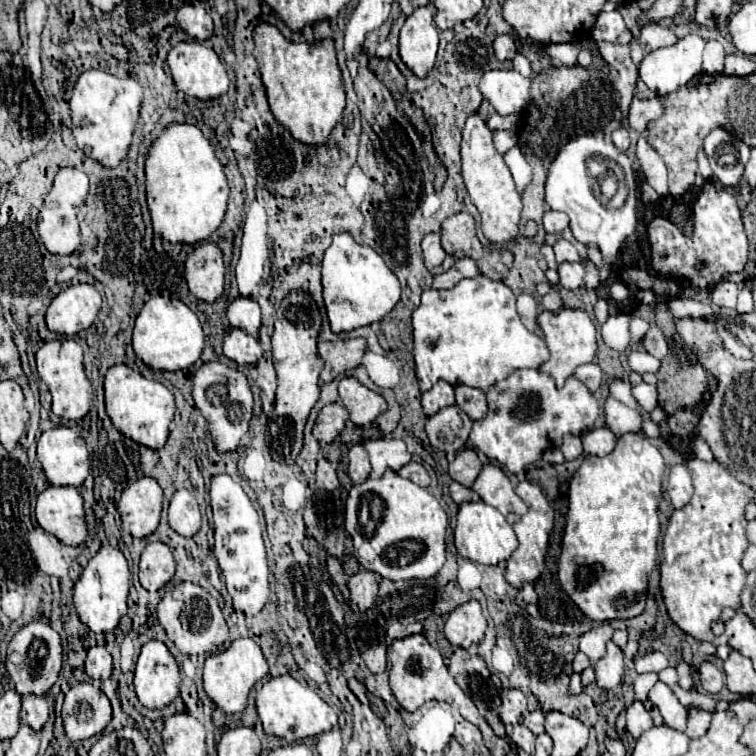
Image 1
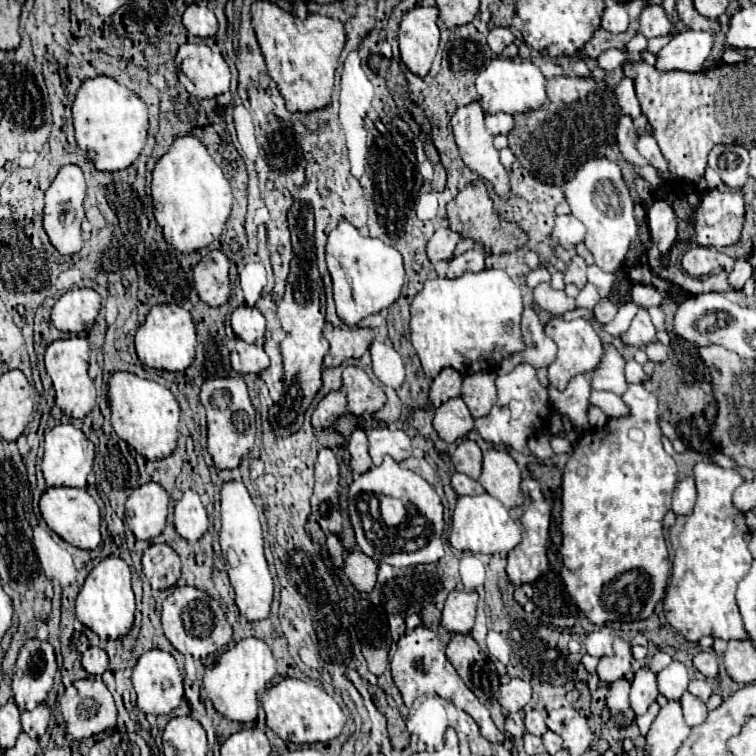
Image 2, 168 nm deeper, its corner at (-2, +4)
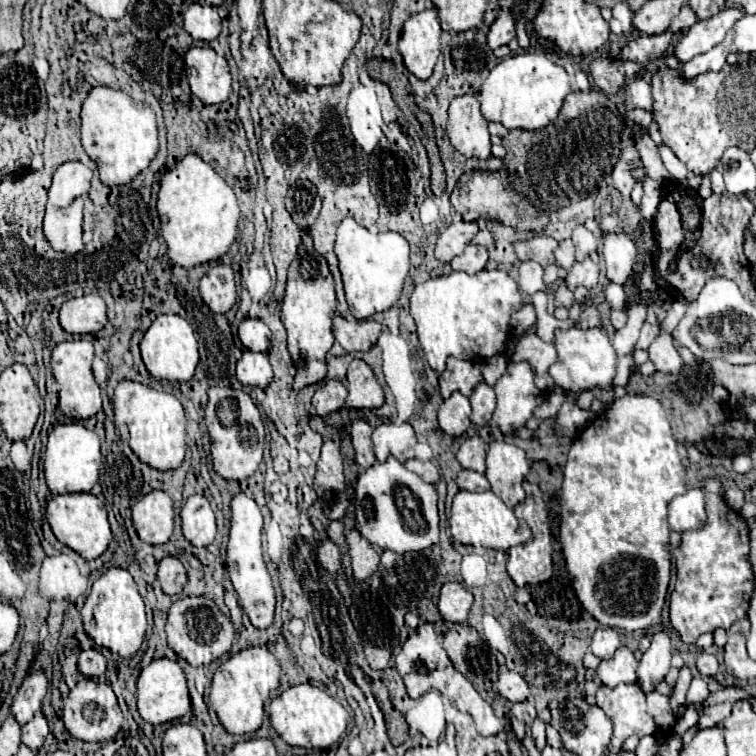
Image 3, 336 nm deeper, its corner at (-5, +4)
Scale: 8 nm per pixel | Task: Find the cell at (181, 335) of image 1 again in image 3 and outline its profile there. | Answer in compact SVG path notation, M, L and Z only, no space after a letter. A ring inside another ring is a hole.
M162 314L158 316L152 326L146 330L142 342L142 360L146 364L146 370L160 380L170 380L170 382L188 382L194 376L194 370L198 366L198 340L192 330L192 326L176 316L176 314Z

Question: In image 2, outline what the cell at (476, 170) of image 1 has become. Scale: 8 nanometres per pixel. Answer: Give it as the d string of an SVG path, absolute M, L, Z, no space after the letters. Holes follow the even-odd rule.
M471 102L469 106L459 108L453 118L451 118L451 126L453 126L453 134L455 134L455 142L459 146L459 154L465 162L465 166L473 172L477 172L485 182L489 182L493 186L493 192L501 198L507 200L511 194L511 182L509 182L509 172L503 168L503 164L499 162L499 150L493 146L493 134L487 132L485 122L483 122L483 110L479 106L479 102Z

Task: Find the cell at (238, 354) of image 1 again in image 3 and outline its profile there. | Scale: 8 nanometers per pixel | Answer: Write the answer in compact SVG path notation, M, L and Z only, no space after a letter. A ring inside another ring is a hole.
M246 350L238 362L236 378L244 386L256 386L264 390L272 382L272 366L268 362L268 354L254 354Z

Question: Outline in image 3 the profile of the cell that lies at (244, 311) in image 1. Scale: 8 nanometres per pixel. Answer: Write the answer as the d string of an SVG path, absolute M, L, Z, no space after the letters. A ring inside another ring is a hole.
M246 318L238 328L238 336L250 352L268 352L270 348L270 328L262 320Z

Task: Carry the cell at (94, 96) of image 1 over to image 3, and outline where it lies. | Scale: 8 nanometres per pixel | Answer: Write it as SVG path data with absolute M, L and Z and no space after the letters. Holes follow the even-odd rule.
M98 86L82 104L82 146L90 160L96 162L104 186L128 184L150 166L158 152L156 116L148 106L134 102L128 94Z

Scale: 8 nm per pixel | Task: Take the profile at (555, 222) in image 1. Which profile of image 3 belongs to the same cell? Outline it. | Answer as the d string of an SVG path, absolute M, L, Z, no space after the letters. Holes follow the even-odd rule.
M578 226L574 230L574 236L572 236L572 242L576 246L576 260L582 262L584 258L588 258L592 252L598 250L600 246L600 240L598 236L594 236L590 230L586 230L584 226Z

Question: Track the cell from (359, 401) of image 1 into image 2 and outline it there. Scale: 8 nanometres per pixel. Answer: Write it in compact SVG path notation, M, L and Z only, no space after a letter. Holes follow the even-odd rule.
M347 366L343 370L343 390L347 394L349 410L355 416L361 416L363 412L373 414L385 404L383 390L375 386L359 366Z

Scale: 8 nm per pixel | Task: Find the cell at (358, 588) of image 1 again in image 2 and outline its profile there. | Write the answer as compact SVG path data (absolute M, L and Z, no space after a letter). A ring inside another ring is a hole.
M351 552L345 560L345 574L359 592L371 592L377 582L377 562L363 552Z

